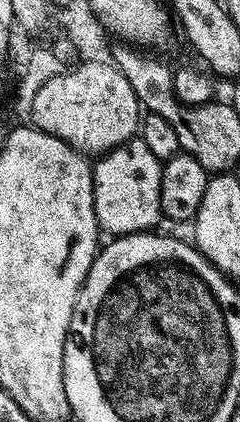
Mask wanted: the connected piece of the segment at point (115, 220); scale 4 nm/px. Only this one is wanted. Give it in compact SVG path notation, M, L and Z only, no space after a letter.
M132 139L109 149L92 165L94 207L101 230L123 235L151 230L162 221L160 211L160 170L162 162L146 147L143 139Z

